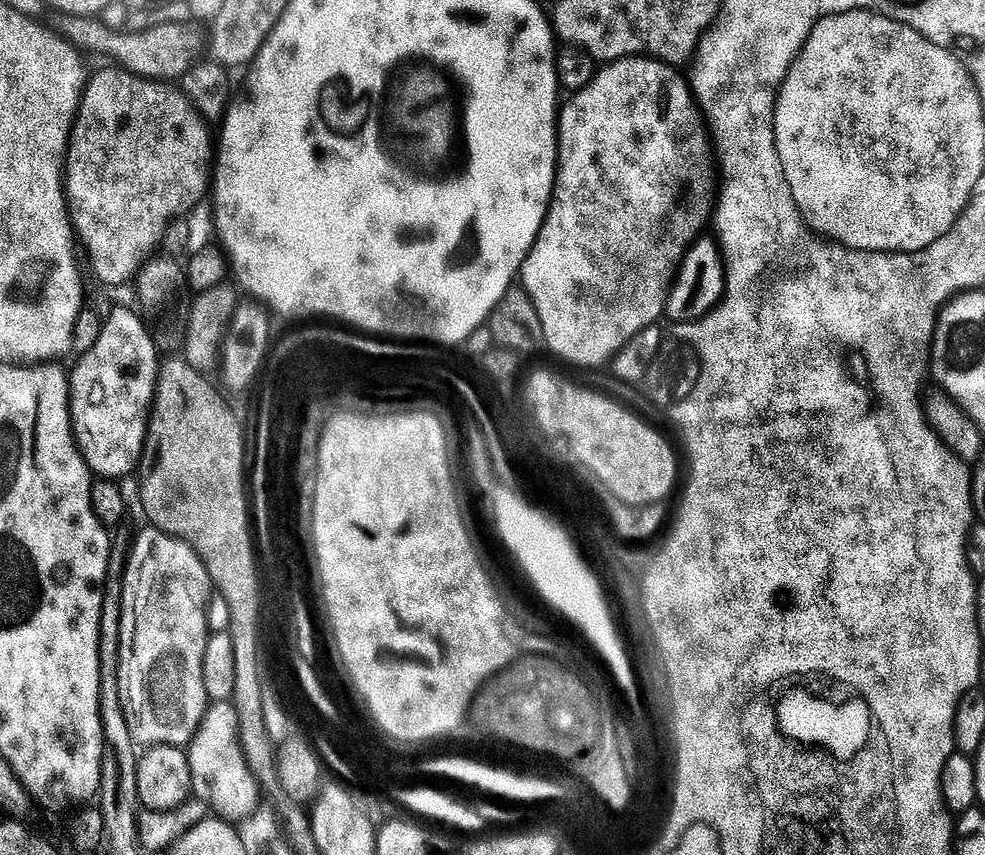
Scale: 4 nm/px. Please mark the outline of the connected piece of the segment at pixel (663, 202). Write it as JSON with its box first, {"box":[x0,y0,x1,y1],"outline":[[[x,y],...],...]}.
{"box":[524,56,714,364],"outline":[[[631,56],[625,60],[613,60],[605,64],[593,76],[591,82],[575,93],[568,105],[558,112],[558,167],[554,173],[552,203],[548,205],[548,214],[544,224],[536,235],[534,246],[525,258],[527,271],[524,277],[528,282],[529,292],[536,298],[540,308],[541,320],[552,348],[569,359],[596,363],[602,360],[608,364],[629,342],[635,341],[646,328],[653,327],[656,319],[665,315],[665,301],[670,285],[688,251],[689,245],[705,230],[704,216],[700,212],[711,213],[714,208],[714,145],[706,127],[706,121],[696,103],[696,98],[687,79],[679,76],[675,67],[660,63],[647,56]]]}

